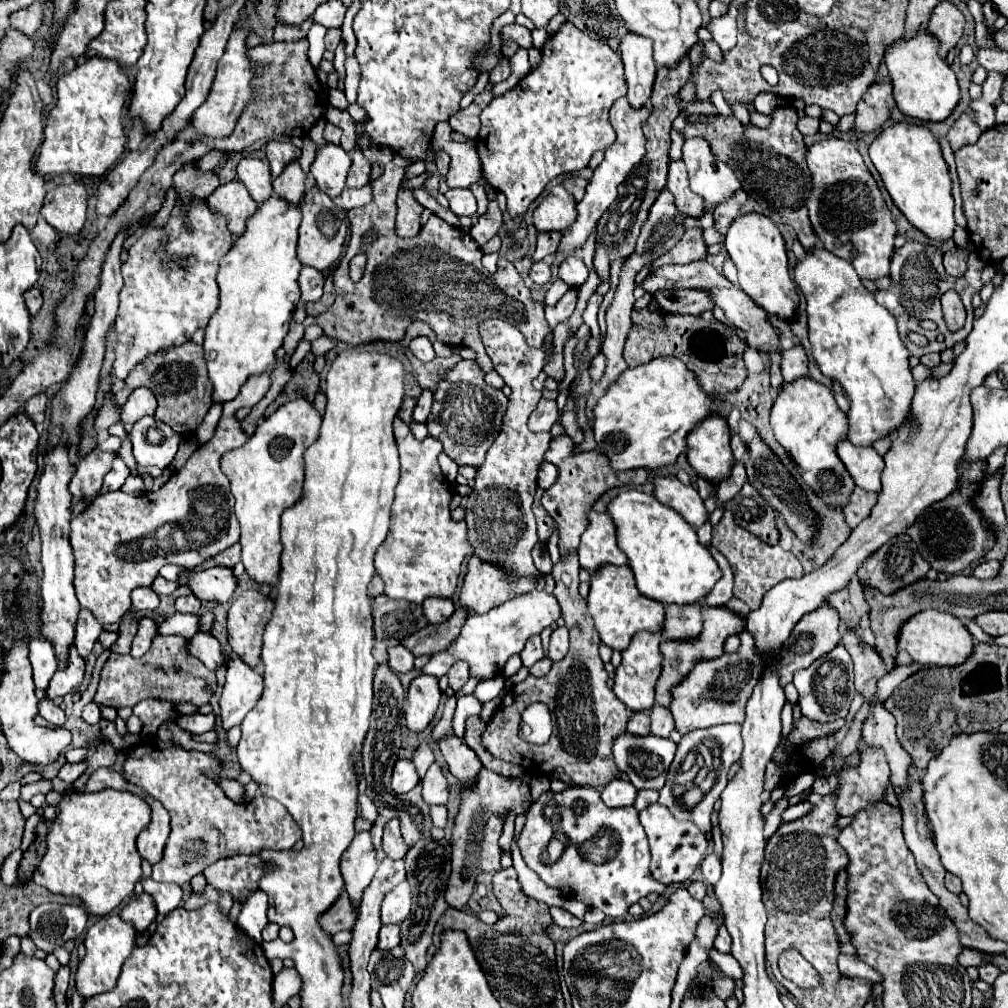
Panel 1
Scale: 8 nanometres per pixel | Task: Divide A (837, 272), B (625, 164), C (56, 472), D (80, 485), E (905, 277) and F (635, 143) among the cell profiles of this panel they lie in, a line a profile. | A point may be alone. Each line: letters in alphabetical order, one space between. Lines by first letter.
A
B F
C
D
E

